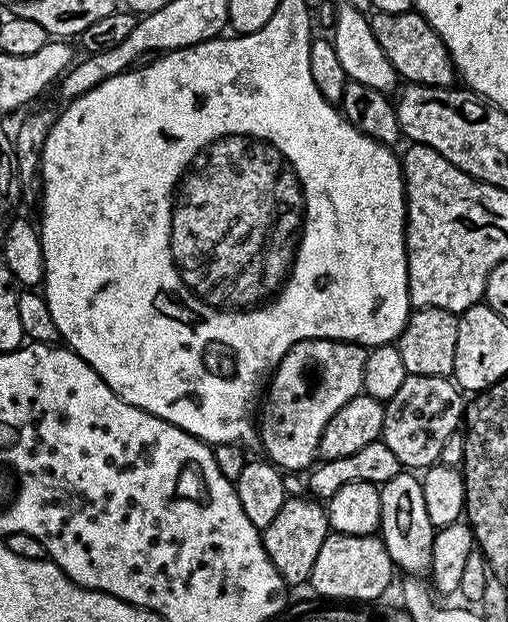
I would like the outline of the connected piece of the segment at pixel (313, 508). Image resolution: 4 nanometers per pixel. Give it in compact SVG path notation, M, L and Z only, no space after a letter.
M285 499L282 510L278 510L278 518L274 518L274 522L270 522L270 526L262 529L266 554L270 558L270 562L274 562L278 574L288 586L292 586L292 584L307 585L311 581L314 558L318 558L318 550L322 550L322 542L330 535L325 505L315 499L307 499Z

